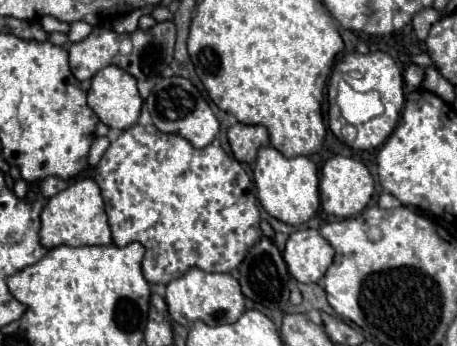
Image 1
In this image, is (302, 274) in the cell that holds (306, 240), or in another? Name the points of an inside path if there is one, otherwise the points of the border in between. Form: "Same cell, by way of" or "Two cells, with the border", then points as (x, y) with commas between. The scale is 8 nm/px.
Same cell, by way of (300, 273)

